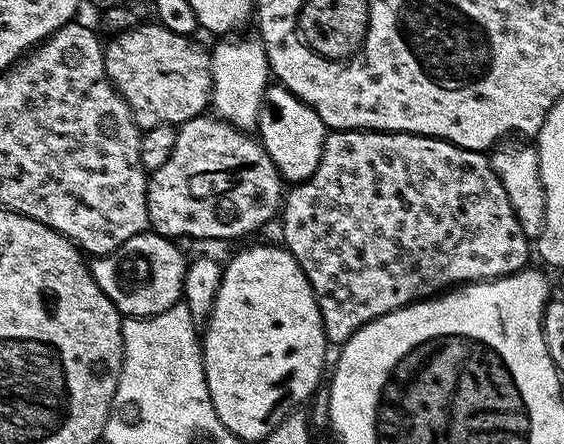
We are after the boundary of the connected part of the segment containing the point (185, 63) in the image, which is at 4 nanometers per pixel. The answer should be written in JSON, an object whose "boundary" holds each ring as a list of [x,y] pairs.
{"boundary":[[[138,23],[131,29],[123,29],[111,36],[111,41],[105,46],[106,70],[110,82],[117,89],[118,94],[128,103],[134,120],[143,130],[151,129],[156,125],[170,125],[177,127],[183,121],[193,117],[203,116],[207,112],[212,87],[210,74],[210,53],[207,46],[197,45],[193,36],[176,35],[165,29],[163,25]]]}

